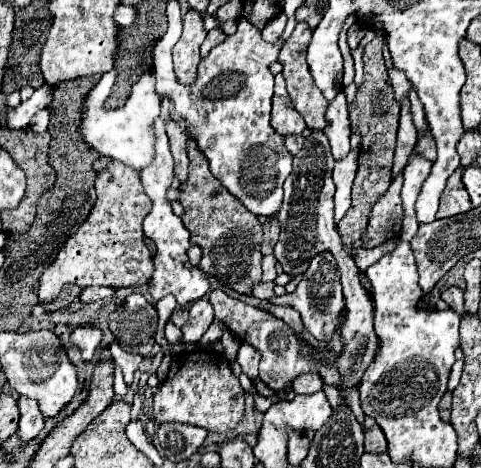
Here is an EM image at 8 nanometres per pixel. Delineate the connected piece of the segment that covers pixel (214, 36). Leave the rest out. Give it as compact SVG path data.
M214 27L208 35L206 35L206 39L204 39L204 43L202 43L202 57L206 57L208 53L210 53L210 49L212 47L216 47L216 45L220 45L222 41L226 39L226 35L224 35L224 31L220 29L220 27Z

